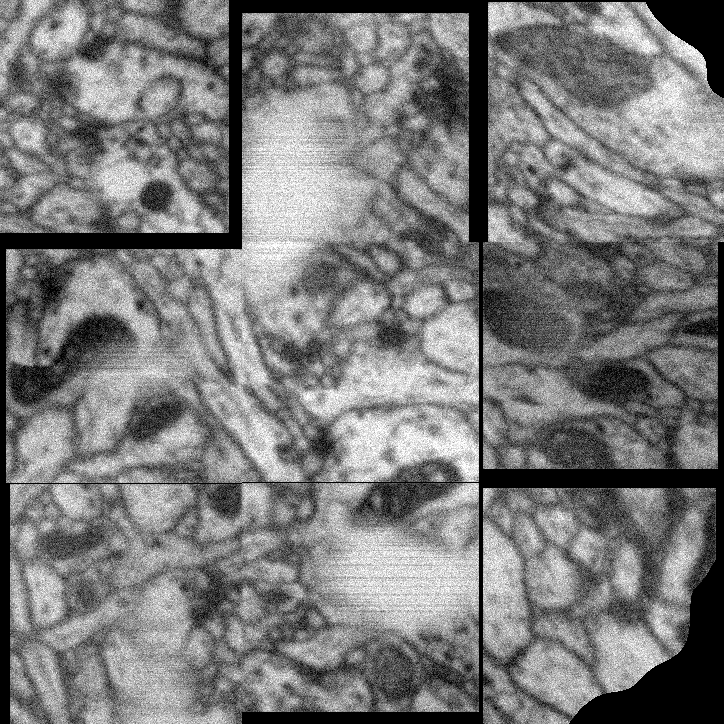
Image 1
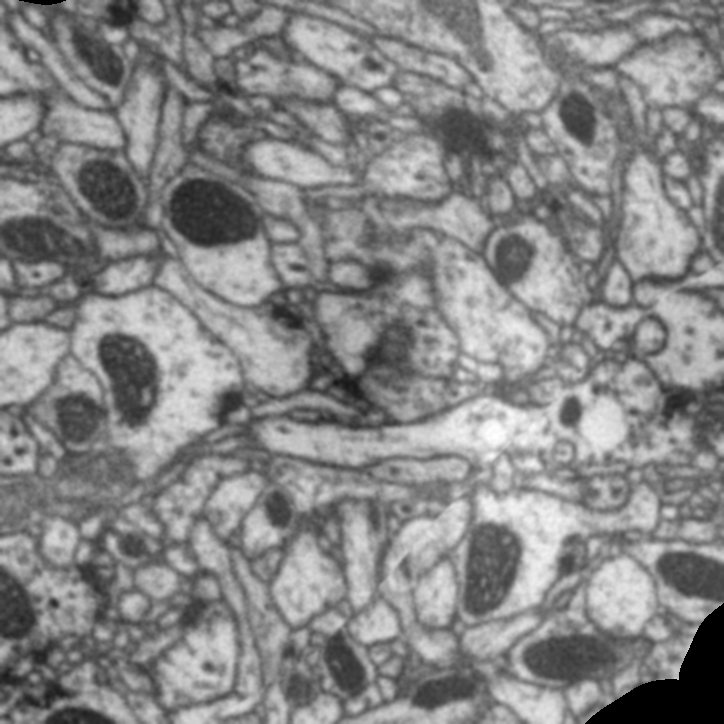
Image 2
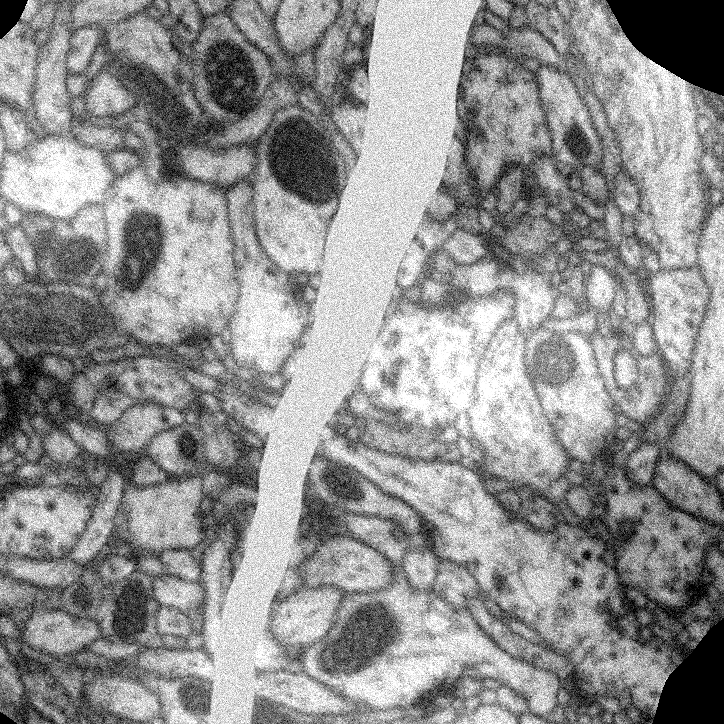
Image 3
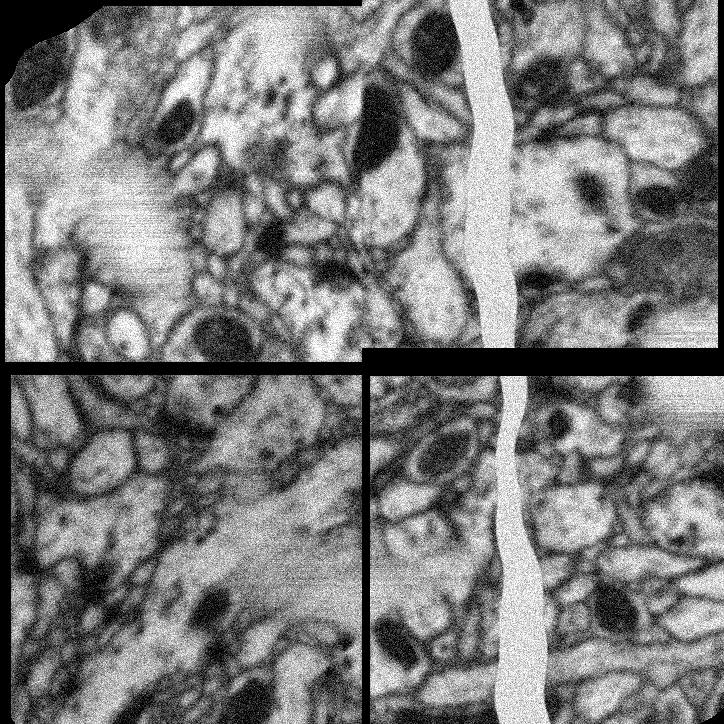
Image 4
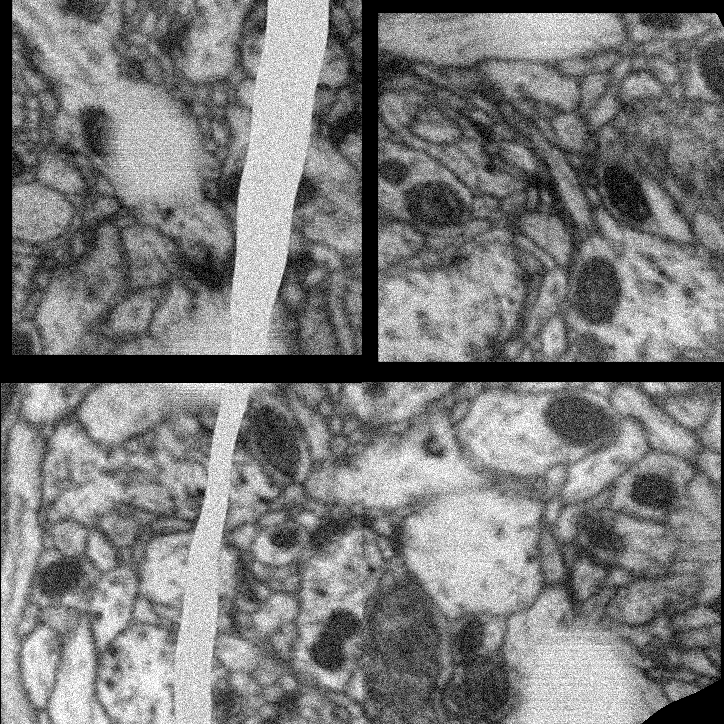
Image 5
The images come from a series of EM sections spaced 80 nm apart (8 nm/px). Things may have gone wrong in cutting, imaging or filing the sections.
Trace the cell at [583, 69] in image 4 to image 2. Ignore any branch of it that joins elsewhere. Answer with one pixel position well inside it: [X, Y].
[166, 374]

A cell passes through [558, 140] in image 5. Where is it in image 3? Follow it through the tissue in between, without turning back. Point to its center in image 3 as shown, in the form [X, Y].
[626, 194]

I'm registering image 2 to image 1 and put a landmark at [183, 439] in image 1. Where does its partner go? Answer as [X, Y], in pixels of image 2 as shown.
[345, 506]

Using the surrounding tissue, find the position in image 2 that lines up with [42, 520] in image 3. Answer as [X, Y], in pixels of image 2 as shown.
[195, 669]

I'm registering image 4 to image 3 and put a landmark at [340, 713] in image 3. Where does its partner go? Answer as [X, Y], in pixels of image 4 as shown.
[400, 703]

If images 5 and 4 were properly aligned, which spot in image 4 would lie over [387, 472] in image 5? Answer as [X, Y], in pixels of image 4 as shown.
[435, 310]

